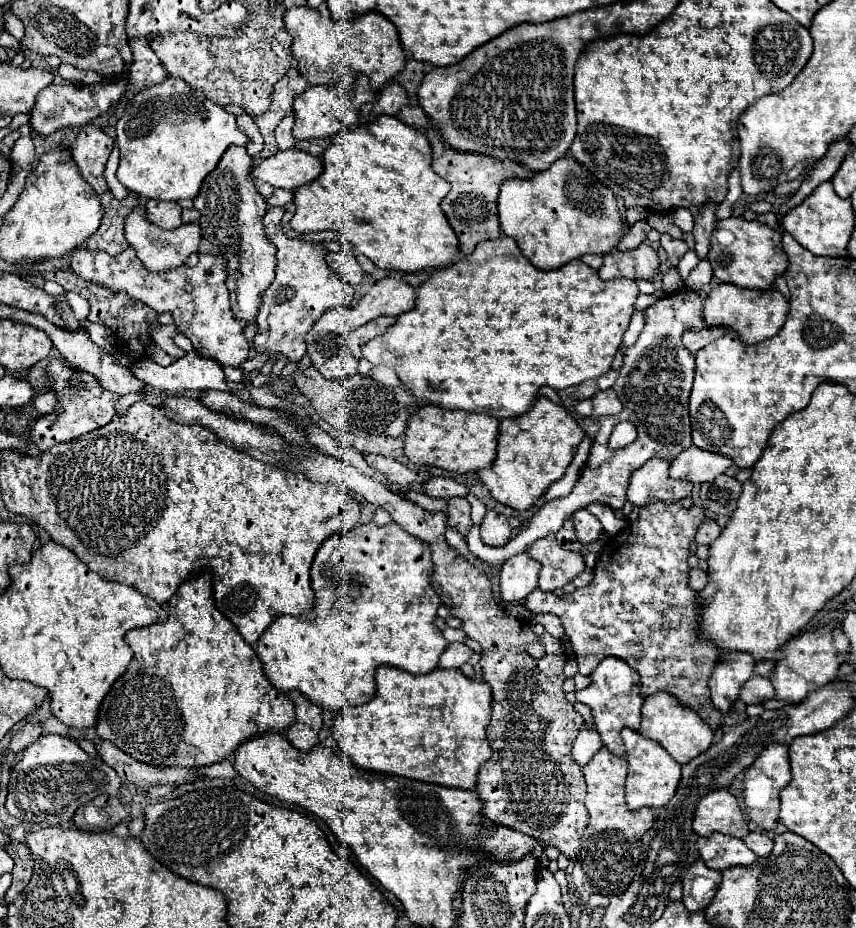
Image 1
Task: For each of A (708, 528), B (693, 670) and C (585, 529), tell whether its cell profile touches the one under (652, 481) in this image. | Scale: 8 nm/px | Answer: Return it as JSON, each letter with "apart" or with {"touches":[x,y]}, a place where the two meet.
{"A":"apart","B":{"touches":[659,500]},"C":"apart"}

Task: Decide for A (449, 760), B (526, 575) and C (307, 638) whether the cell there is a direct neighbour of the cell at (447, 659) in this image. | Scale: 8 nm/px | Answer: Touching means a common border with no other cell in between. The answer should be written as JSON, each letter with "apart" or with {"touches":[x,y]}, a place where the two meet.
{"A":{"touches":[448,668]},"B":"apart","C":{"touches":[441,654]}}

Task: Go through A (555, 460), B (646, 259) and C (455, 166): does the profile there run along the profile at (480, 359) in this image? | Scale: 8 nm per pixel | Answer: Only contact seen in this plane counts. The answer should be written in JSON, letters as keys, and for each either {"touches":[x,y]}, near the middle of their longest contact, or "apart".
{"A":{"touches":[520,415]},"B":{"touches":[614,277]},"C":{"touches":[478,243]}}

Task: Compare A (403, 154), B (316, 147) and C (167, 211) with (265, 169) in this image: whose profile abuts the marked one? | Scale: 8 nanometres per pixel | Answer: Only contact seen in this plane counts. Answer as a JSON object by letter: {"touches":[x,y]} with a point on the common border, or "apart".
{"A":{"touches":[315,178]},"B":{"touches":[307,151]},"C":"apart"}

